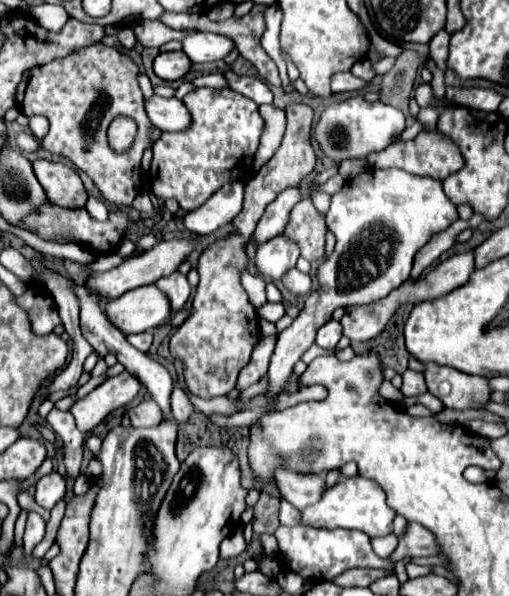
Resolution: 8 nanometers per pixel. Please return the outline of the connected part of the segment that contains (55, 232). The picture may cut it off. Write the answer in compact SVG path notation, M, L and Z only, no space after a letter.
M49 204L49 206L41 206L37 214L31 214L27 220L25 220L29 226L35 228L35 232L43 238L43 240L51 240L55 236L71 236L73 240L81 242L81 244L87 244L95 254L111 254L119 240L123 238L125 234L125 228L129 226L131 218L127 214L123 214L121 210L115 210L109 214L109 220L107 222L97 222L89 216L89 212L85 208L81 210L69 210L69 208L59 208L55 204Z

